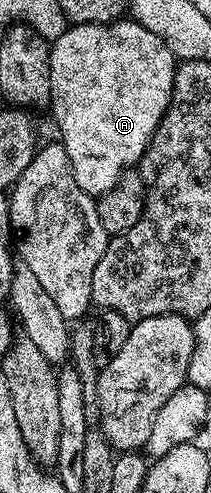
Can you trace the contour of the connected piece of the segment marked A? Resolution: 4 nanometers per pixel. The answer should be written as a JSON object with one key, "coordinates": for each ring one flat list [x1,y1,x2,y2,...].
{"coordinates":[[115,18,110,22,91,24,72,23,55,37,50,50,49,112,55,115,55,124,59,127,58,139,65,154,69,154,75,181,90,196,98,198,115,185,120,173,128,166,138,165,143,157,151,135,157,130,171,102,177,57,166,42,157,38,157,34,145,30,145,26,130,18]]}

